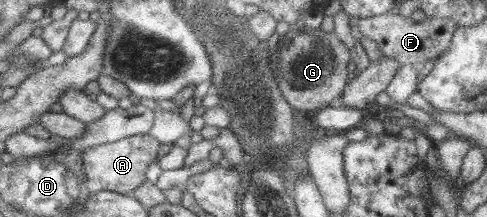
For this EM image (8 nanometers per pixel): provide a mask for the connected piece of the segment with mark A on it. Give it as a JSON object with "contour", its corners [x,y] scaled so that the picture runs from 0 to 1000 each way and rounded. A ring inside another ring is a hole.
{"contour":[[[271,622],[238,654],[218,654],[187,673],[170,696],[168,765],[177,820],[195,829],[211,871],[255,889],[271,908],[271,885],[302,834],[300,774],[322,728],[324,654],[304,622]]]}

